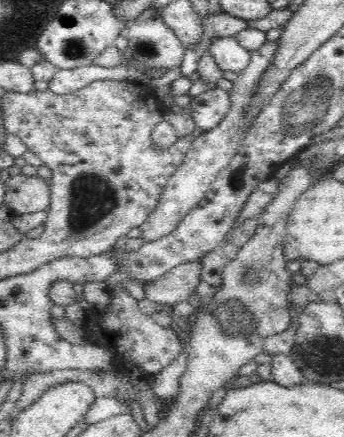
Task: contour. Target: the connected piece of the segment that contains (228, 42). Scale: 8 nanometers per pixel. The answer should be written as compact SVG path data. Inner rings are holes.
M225 37L213 40L208 48L216 65L224 72L243 74L249 64L251 51L243 48L236 37Z

